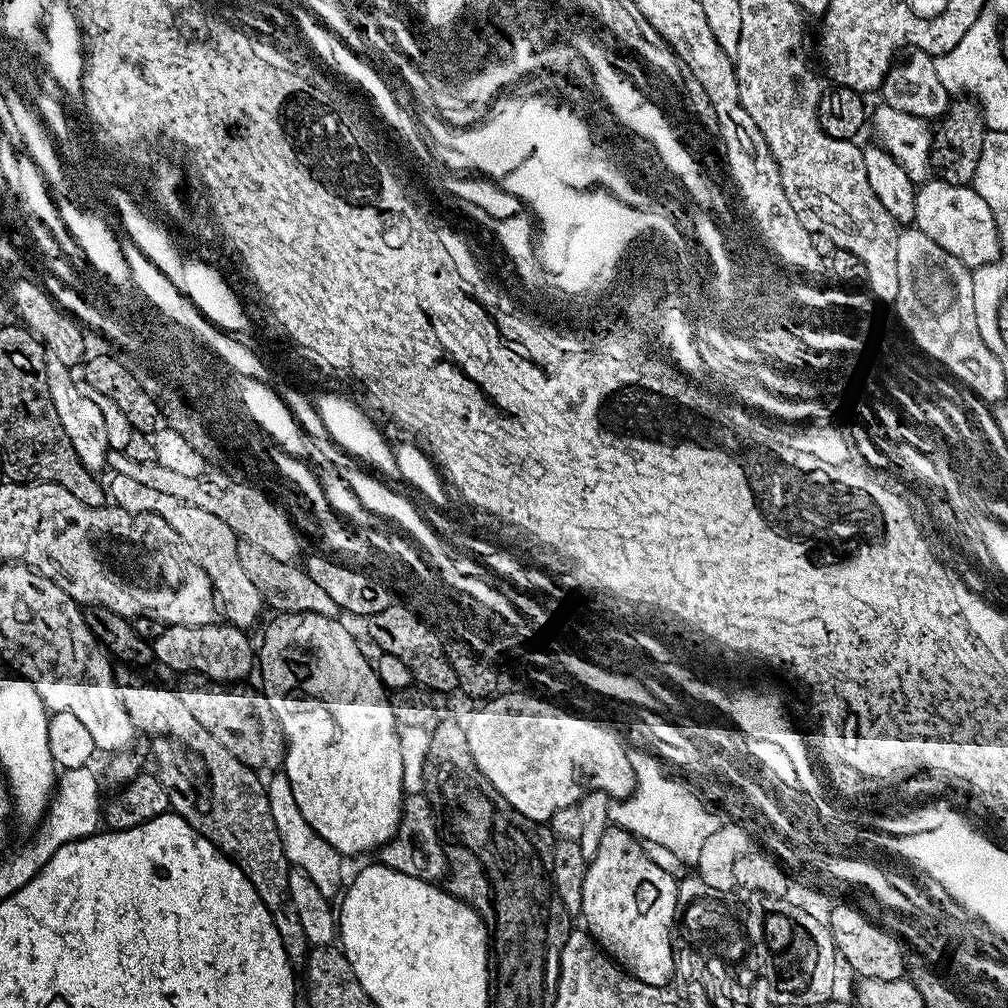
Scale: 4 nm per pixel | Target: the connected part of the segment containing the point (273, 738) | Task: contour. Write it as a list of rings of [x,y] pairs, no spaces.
[[[185,672],[179,680],[178,691],[183,704],[190,709],[190,714],[194,714],[194,718],[198,718],[201,726],[206,726],[206,730],[210,730],[210,734],[214,734],[214,738],[218,738],[218,742],[222,742],[222,746],[226,746],[226,750],[230,750],[230,754],[238,758],[238,762],[261,774],[272,774],[283,769],[286,747],[284,735],[278,718],[274,710],[270,710],[270,702],[264,697],[263,691],[256,689],[255,692],[252,688],[240,688],[244,686],[217,686],[201,672]]]

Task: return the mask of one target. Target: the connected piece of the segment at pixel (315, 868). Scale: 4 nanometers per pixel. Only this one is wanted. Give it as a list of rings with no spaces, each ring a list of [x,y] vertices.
[[[272,774],[267,777],[266,787],[268,801],[270,802],[270,814],[274,814],[274,822],[278,826],[278,834],[284,843],[286,858],[292,868],[302,870],[322,894],[332,898],[341,891],[340,863],[342,857],[334,850],[334,846],[327,844],[322,837],[302,818],[302,810],[298,810],[298,802],[294,802],[294,790],[290,790],[290,782],[283,774]]]

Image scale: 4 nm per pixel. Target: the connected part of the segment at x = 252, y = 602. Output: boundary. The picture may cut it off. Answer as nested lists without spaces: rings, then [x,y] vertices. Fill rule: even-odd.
[[[115,474],[112,481],[107,481],[106,492],[111,503],[127,512],[153,512],[166,520],[168,525],[178,534],[193,560],[199,564],[212,583],[216,593],[222,616],[235,628],[251,629],[251,624],[260,616],[260,608],[265,607],[264,599],[258,594],[254,582],[242,570],[242,562],[238,558],[238,537],[222,518],[214,518],[210,510],[202,510],[190,502],[182,502],[174,498],[174,494],[162,494],[162,490],[154,490],[154,486],[146,486],[146,482],[138,482],[138,478],[130,478],[130,474]]]

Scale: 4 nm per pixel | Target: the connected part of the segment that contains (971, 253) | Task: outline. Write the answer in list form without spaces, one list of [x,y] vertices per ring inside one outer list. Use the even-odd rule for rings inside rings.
[[[929,179],[916,189],[916,215],[914,226],[926,234],[926,238],[938,242],[942,250],[950,250],[954,258],[962,261],[967,268],[981,268],[984,264],[994,262],[1000,257],[1000,239],[996,229],[996,219],[982,202],[982,198],[971,186],[954,188],[945,180]]]

